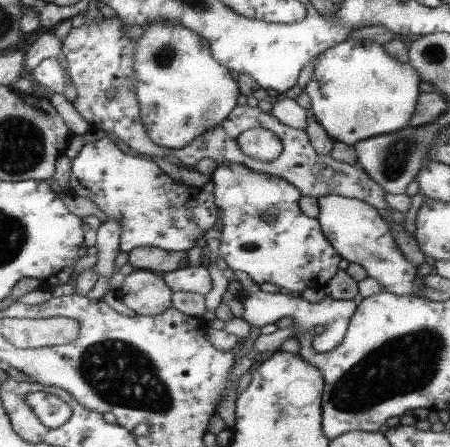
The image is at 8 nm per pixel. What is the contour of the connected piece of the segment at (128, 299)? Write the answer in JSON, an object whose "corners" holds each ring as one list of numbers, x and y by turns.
{"corners":[[137,269,126,276,119,295,137,315,159,316,174,306,175,292,160,273]]}

